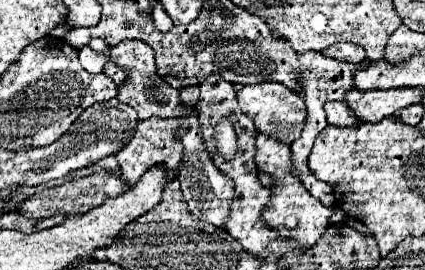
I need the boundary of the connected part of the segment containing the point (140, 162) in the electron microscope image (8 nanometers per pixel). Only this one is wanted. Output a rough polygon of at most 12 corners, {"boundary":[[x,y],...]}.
{"boundary":[[179,119],[141,121],[115,157],[127,189],[155,165],[177,177]]}

